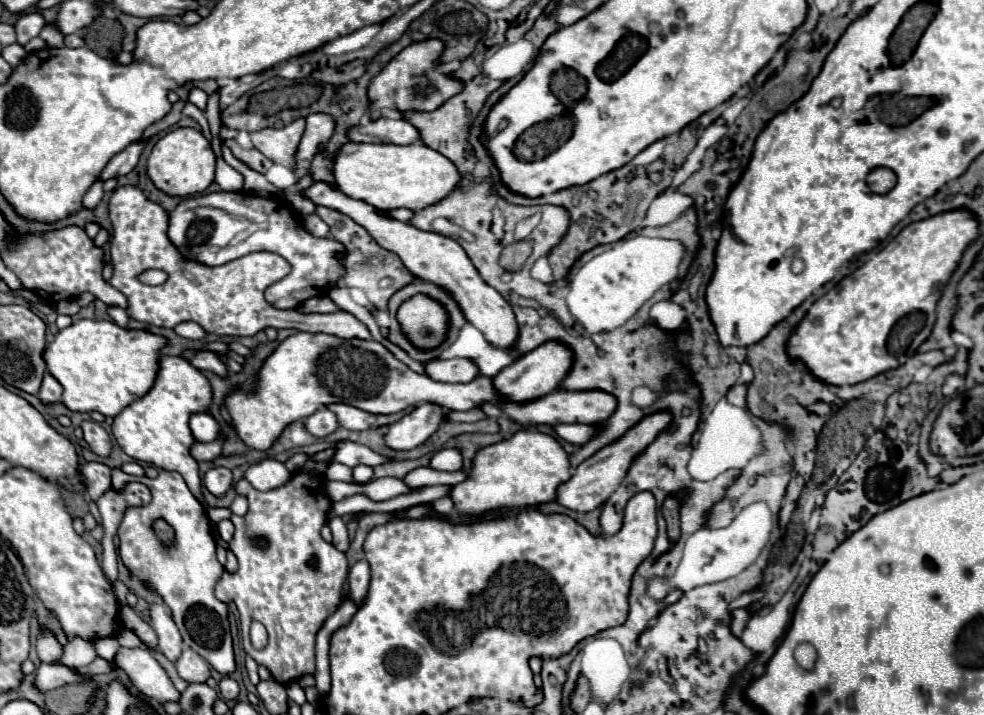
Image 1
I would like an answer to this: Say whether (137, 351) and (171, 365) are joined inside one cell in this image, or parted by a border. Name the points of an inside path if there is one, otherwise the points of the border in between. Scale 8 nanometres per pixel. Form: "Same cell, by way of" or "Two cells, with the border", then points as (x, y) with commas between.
Two cells, with the border (114, 417), (120, 414), (134, 400), (144, 396), (152, 388), (153, 381), (156, 379), (156, 372), (159, 368), (159, 357), (162, 354)

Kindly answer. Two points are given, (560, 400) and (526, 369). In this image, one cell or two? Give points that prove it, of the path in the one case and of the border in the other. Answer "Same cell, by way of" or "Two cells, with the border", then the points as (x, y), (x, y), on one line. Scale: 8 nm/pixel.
Two cells, with the border (500, 402), (512, 401), (516, 404), (525, 404), (526, 402), (543, 398), (560, 389)

